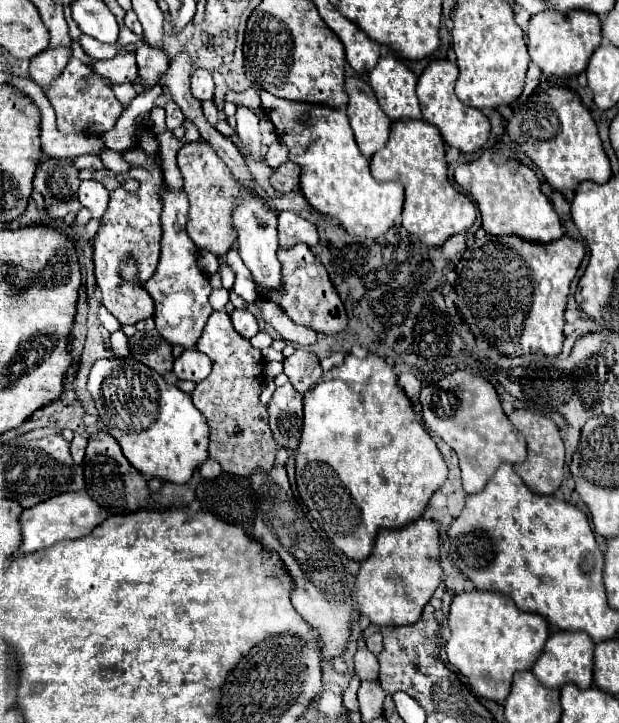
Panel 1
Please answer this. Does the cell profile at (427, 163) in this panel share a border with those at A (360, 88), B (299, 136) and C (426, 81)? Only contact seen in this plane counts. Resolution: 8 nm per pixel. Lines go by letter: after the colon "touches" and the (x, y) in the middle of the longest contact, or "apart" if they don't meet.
A: touches (386, 142)
B: touches (388, 181)
C: touches (436, 128)

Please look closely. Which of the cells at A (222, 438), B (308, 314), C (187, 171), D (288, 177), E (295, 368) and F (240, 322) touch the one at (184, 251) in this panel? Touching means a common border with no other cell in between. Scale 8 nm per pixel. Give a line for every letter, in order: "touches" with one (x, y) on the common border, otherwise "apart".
A: touches (203, 328)
B: apart
C: touches (186, 221)
D: apart
E: apart
F: apart

